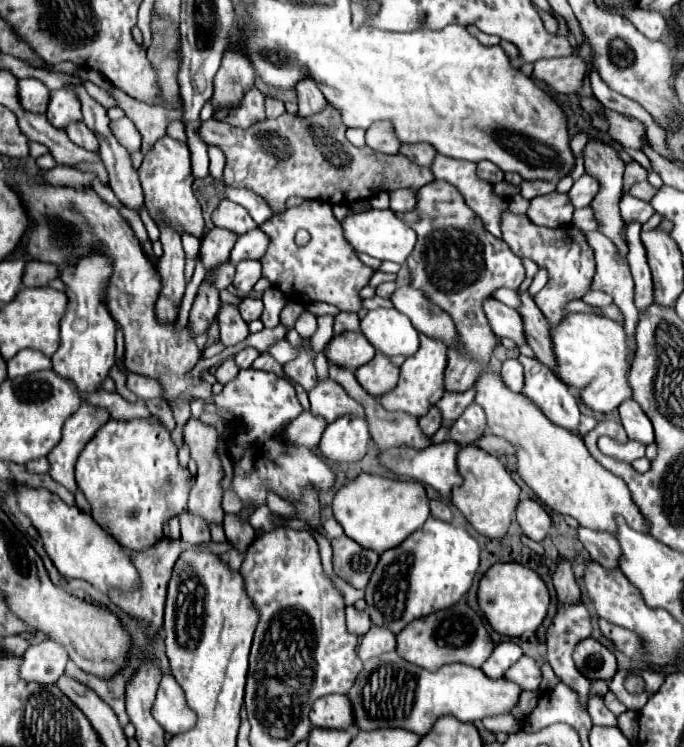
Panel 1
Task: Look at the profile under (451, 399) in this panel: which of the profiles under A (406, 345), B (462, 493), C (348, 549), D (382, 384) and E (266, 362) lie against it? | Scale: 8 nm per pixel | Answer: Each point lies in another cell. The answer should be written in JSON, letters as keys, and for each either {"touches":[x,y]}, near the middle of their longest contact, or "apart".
{"A":"apart","B":"apart","C":"apart","D":"apart","E":"apart"}

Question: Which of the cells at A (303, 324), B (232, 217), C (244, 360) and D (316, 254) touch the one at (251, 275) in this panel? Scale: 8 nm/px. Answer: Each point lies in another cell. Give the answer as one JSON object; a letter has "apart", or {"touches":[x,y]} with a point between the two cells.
{"A":"apart","B":"apart","C":"apart","D":{"touches":[261,266]}}

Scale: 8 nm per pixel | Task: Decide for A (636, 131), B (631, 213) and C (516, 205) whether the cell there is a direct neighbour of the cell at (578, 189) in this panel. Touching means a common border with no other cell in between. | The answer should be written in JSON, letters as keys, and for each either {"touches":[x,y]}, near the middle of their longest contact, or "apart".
{"A":"apart","B":"apart","C":"apart"}

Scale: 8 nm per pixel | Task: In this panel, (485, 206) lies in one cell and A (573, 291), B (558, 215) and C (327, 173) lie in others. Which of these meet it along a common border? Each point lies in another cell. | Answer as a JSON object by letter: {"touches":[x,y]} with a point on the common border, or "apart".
{"A":{"touches":[499,222]},"B":"apart","C":{"touches":[432,173]}}

